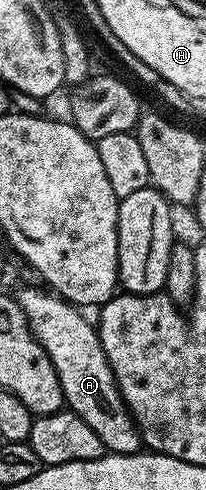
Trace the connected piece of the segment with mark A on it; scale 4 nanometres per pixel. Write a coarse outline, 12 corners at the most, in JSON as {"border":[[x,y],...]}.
{"border":[[17,300],[66,408],[108,454],[140,452],[96,326],[70,302]]}

